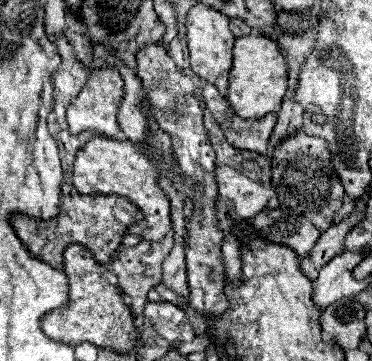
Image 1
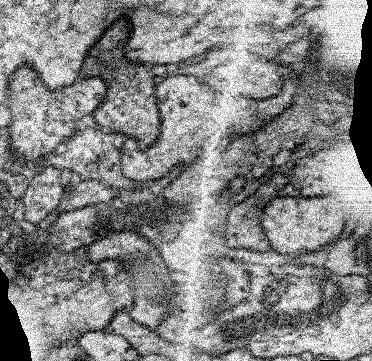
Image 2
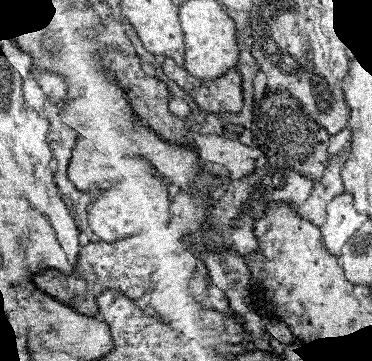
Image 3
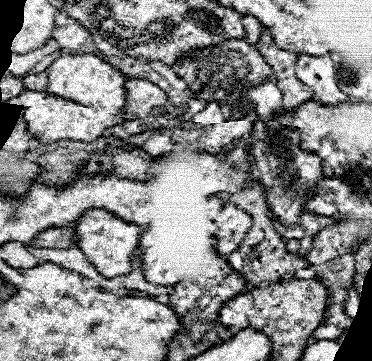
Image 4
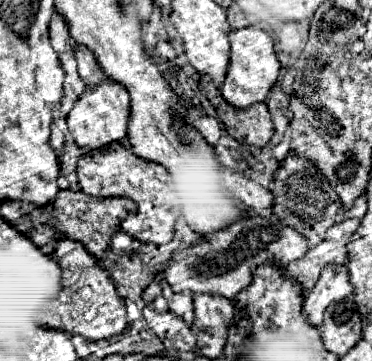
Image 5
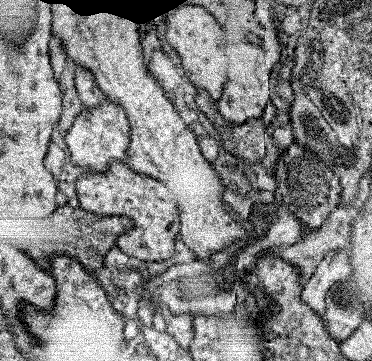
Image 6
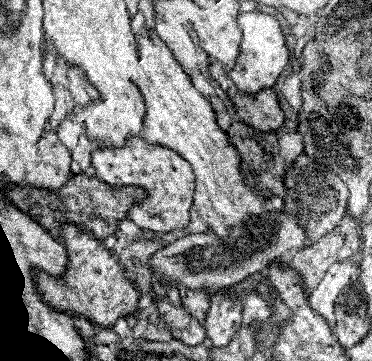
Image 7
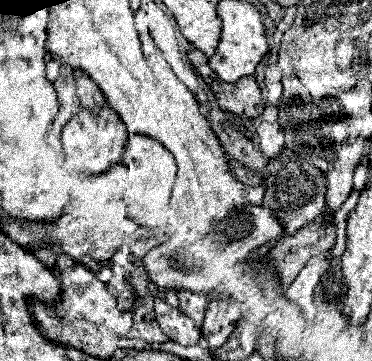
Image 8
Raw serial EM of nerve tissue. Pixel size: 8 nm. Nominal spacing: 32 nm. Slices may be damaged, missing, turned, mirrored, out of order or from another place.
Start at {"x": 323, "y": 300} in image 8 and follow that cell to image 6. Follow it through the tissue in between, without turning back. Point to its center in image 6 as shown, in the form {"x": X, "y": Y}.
{"x": 345, "y": 314}

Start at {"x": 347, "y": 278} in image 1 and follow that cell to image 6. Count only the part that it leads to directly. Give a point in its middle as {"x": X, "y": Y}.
{"x": 336, "y": 267}

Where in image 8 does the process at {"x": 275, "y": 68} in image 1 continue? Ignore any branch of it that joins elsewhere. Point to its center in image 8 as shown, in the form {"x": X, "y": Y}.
{"x": 242, "y": 46}

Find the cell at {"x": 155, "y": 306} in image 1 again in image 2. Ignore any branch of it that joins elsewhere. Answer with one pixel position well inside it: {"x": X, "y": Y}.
{"x": 40, "y": 198}

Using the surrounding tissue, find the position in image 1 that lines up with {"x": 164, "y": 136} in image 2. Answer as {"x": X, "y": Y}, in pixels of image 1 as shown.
{"x": 131, "y": 193}

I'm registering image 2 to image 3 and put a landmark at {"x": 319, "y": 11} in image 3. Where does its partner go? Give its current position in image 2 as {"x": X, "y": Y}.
{"x": 319, "y": 335}

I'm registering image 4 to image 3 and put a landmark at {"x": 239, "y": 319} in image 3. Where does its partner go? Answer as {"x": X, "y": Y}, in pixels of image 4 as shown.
{"x": 339, "y": 216}

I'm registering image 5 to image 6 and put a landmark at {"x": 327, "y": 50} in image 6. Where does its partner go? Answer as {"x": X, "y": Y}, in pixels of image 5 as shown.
{"x": 325, "y": 67}

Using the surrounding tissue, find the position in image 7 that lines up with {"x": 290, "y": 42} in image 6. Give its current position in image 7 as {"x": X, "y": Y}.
{"x": 300, "y": 47}

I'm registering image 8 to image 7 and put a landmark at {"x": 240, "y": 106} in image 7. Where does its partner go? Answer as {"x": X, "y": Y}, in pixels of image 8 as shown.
{"x": 220, "y": 95}

